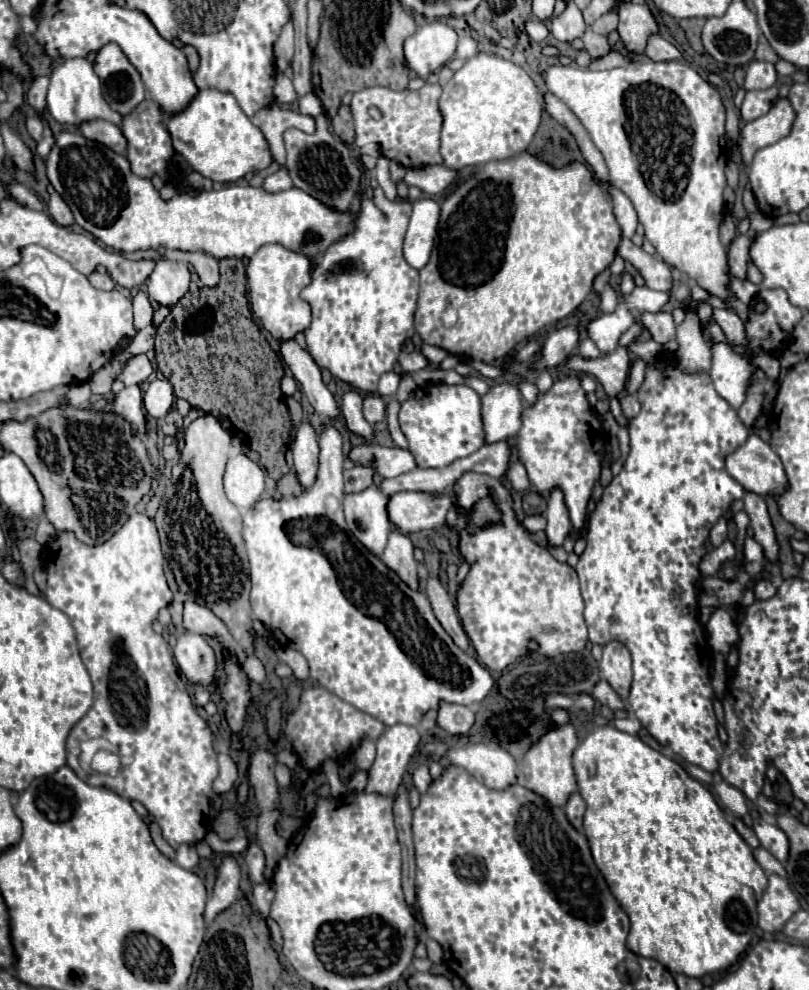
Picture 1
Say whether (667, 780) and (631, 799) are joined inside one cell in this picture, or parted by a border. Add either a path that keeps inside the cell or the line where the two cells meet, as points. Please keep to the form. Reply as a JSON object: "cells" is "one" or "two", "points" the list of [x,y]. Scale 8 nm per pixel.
{"cells":"one","points":[[664,802],[644,809]]}

